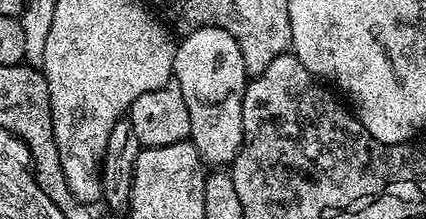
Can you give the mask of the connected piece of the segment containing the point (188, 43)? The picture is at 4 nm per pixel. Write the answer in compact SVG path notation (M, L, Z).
M203 26L186 32L182 41L176 42L173 51L172 80L179 83L183 91L183 103L187 103L189 116L189 140L199 151L202 162L209 167L232 166L243 143L243 95L247 74L243 67L243 55L239 55L239 43L219 27Z

